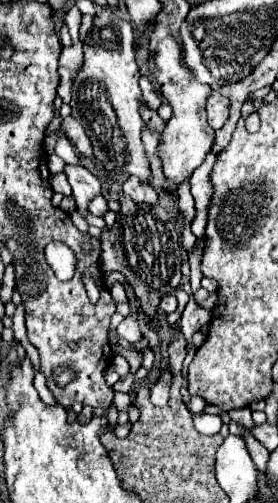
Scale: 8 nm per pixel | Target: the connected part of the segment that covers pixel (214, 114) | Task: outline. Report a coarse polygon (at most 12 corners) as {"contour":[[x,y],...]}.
{"contour":[[222,95],[206,101],[208,125],[216,131],[228,119],[230,101]]}

